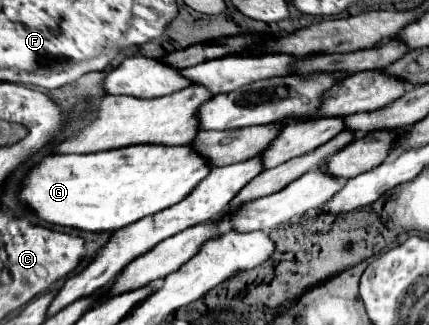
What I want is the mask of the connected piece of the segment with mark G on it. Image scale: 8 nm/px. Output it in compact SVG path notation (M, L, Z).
M127 146L91 154L53 154L43 156L25 172L19 202L33 210L39 220L55 226L77 228L83 232L113 232L181 202L209 170L207 160L191 150L191 146Z

